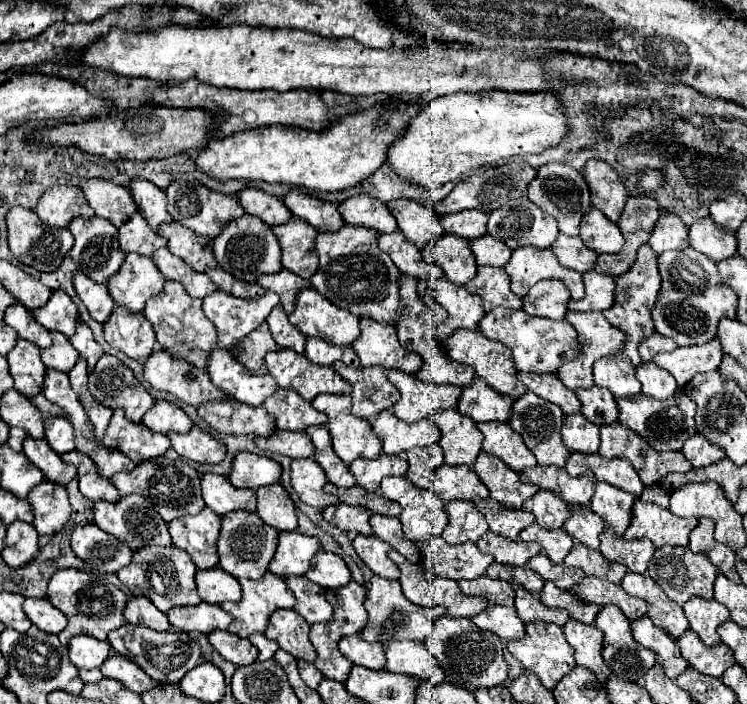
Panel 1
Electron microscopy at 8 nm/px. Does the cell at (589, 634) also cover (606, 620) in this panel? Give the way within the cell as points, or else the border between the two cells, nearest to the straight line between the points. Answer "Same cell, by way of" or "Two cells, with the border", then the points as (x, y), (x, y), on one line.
Two cells, with the border (595, 624), (598, 629), (603, 631), (604, 650), (602, 655), (608, 667), (612, 669), (613, 674)

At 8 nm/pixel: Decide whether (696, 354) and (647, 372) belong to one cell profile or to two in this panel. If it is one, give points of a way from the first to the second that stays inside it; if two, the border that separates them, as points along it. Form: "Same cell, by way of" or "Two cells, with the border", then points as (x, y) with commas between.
Two cells, with the border (652, 360), (658, 367), (666, 369), (666, 371), (672, 374), (679, 388)

